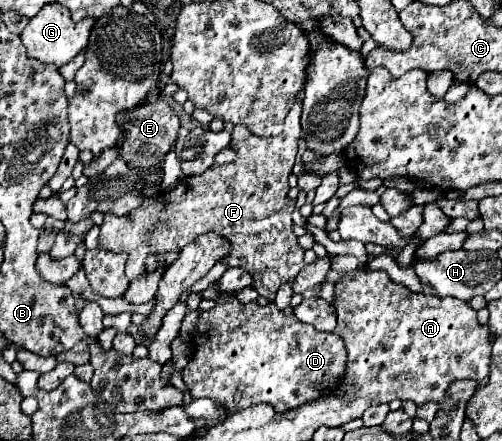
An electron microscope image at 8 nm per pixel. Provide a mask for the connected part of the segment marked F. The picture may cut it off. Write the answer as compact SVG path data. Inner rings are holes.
M302 92L296 96L296 102L288 112L282 140L248 140L246 128L238 124L234 126L230 140L230 148L236 152L234 162L210 168L200 176L180 180L174 190L146 198L128 216L104 212L98 248L124 252L128 256L126 278L134 280L148 274L148 256L158 258L156 272L164 274L164 254L180 252L200 234L216 232L230 242L230 254L220 262L250 272L254 278L254 290L272 302L280 284L294 280L304 266L304 248L292 232L290 214L294 212L294 202L288 198L288 178L296 160L298 140L302 136L301 107Z

